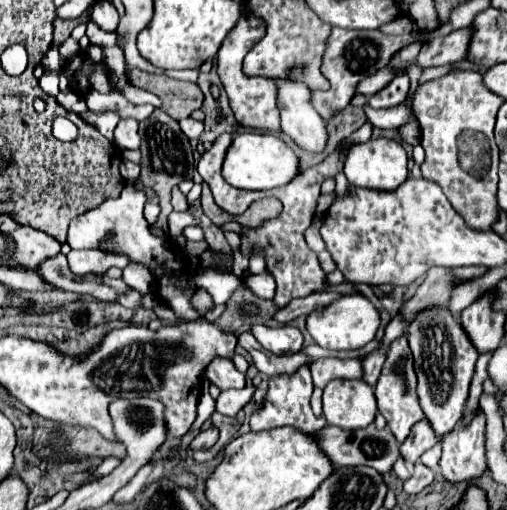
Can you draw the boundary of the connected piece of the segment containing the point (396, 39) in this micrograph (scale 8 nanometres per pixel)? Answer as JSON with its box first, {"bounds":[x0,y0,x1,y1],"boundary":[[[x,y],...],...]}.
{"bounds":[312,28,422,118],"boundary":[[[332,28],[328,42],[326,42],[326,50],[324,50],[324,58],[322,58],[322,74],[328,78],[330,82],[330,90],[316,90],[312,92],[312,106],[318,110],[318,114],[322,118],[330,118],[336,110],[344,108],[350,104],[352,96],[356,94],[356,86],[362,78],[372,76],[376,70],[380,70],[382,66],[388,64],[390,56],[400,50],[404,44],[422,40],[422,34],[412,32],[408,36],[386,36],[378,30],[344,30],[344,28]]]}

